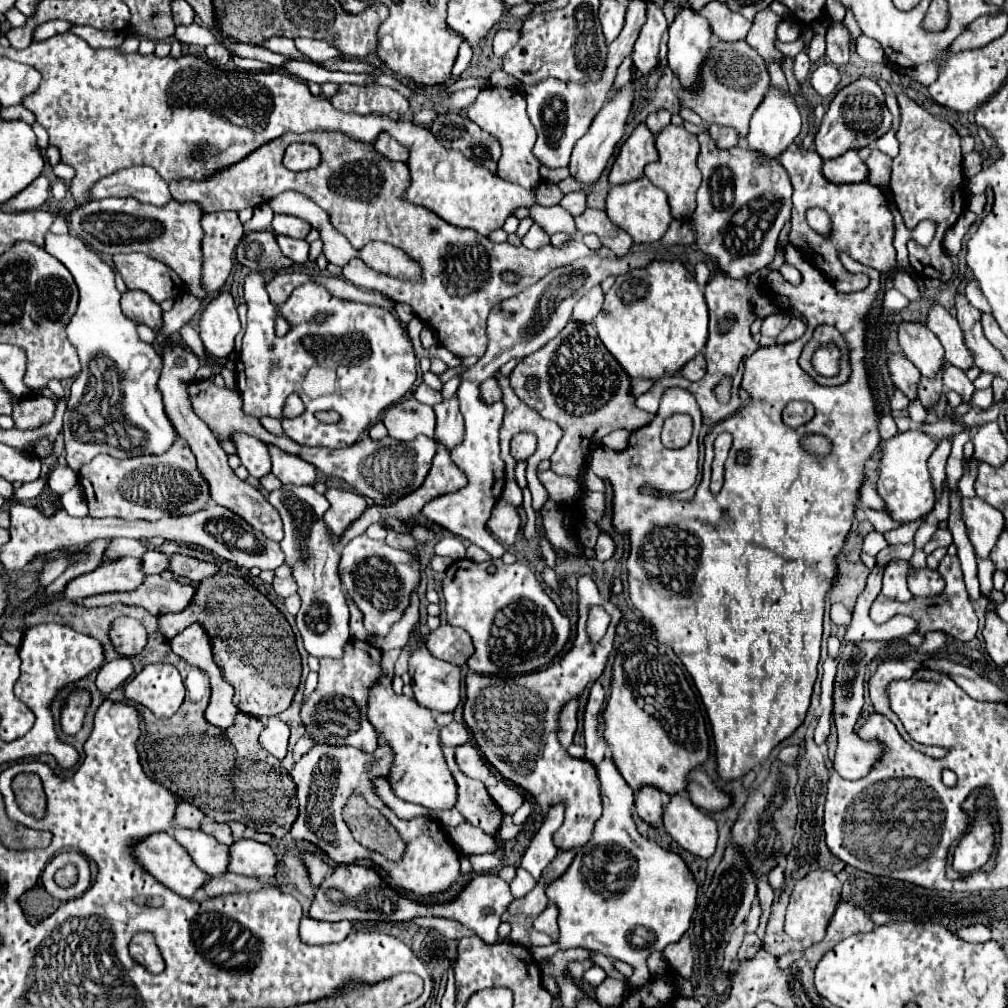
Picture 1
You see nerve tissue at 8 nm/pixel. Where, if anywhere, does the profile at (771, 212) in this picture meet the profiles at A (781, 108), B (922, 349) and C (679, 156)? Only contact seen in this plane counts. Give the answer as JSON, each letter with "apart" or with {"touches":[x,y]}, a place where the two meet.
{"A":{"touches":[760,151]},"B":"apart","C":{"touches":[701,174]}}

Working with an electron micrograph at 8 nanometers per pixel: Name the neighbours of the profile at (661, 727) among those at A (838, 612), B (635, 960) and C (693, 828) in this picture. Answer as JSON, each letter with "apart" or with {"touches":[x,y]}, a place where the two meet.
{"A":"apart","B":{"touches":[620,772]},"C":{"touches":[675,795]}}

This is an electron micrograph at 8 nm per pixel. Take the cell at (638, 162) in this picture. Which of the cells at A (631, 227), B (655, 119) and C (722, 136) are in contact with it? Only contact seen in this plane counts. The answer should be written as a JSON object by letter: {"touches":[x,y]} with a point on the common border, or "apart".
{"A":{"touches":[628,182]},"B":{"touches":[649,129]},"C":"apart"}

